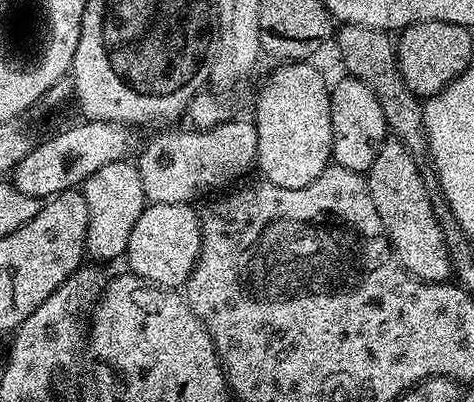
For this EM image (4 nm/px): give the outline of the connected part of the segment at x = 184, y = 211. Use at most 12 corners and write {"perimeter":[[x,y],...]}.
{"perimeter":[[149,204],[131,228],[128,269],[184,287],[201,251],[189,204]]}

